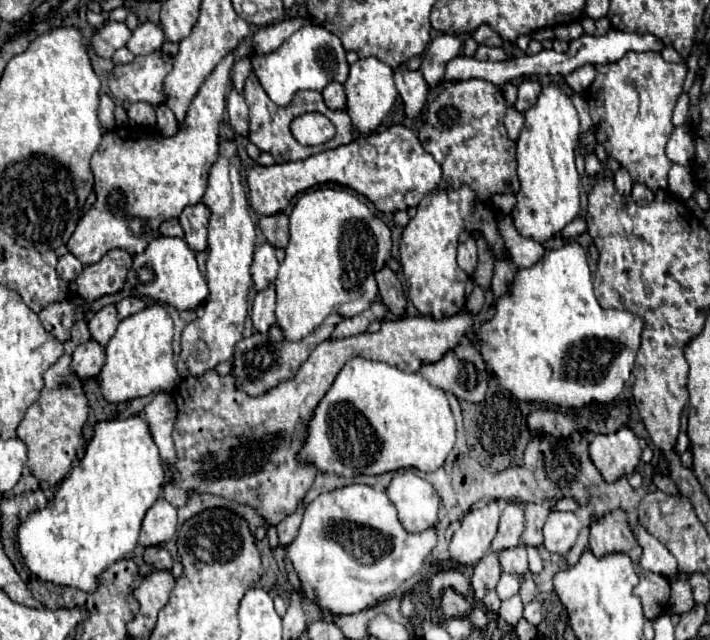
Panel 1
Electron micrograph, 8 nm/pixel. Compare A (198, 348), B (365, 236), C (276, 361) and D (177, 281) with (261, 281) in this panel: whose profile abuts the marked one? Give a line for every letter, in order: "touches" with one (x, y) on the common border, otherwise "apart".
A: touches (250, 265)
B: touches (276, 274)
C: apart
D: apart

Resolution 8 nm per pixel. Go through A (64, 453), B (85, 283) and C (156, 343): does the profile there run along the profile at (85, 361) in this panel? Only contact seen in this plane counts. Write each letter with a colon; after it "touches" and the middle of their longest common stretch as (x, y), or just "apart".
A: touches (74, 371)
B: apart
C: touches (103, 363)

